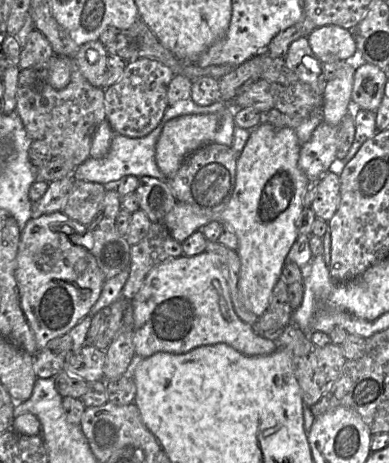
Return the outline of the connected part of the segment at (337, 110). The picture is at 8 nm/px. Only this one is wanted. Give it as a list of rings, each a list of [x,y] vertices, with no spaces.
[[[358,50],[342,62],[342,66],[333,78],[325,82],[321,106],[325,122],[335,126],[341,123],[350,102],[352,75],[362,60],[366,59],[361,59],[361,52]]]

